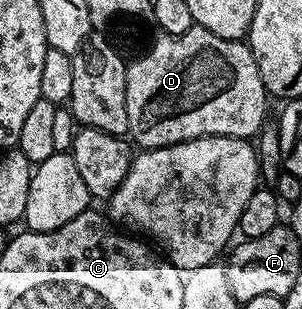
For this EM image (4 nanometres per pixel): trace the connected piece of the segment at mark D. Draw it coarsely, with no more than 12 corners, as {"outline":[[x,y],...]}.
{"outline":[[158,35],[128,61],[138,149],[256,137],[248,43]]}

